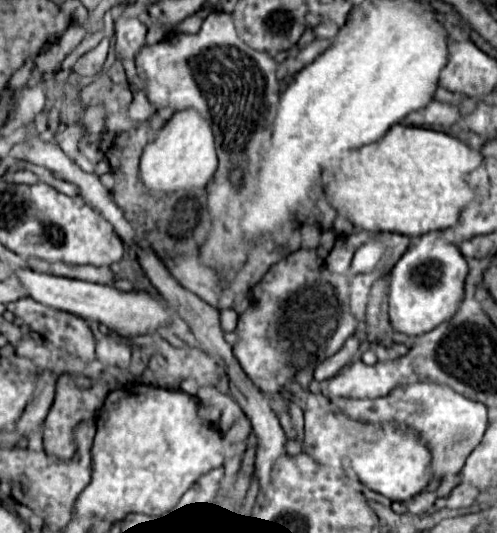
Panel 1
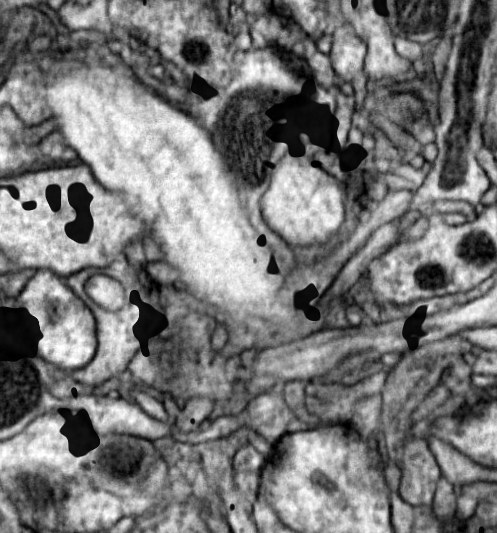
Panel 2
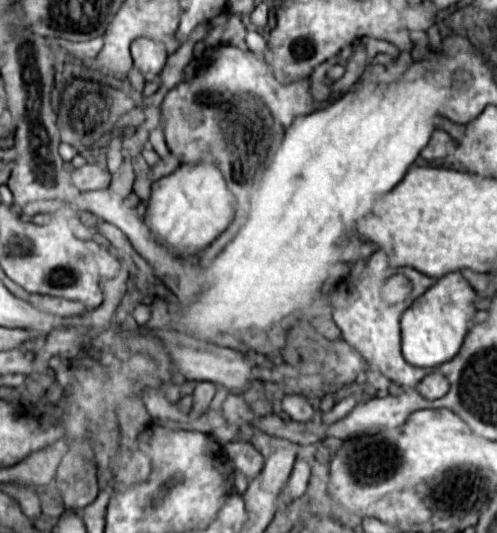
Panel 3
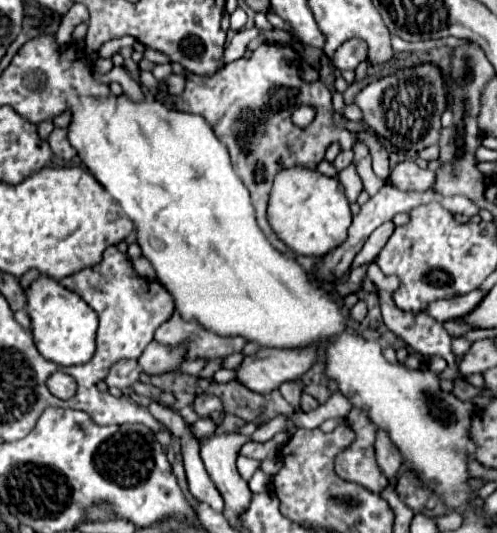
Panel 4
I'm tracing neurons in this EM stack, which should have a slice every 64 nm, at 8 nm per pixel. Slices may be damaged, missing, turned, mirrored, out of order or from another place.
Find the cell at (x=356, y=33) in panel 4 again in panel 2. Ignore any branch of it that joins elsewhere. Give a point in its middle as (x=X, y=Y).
(x=382, y=62)

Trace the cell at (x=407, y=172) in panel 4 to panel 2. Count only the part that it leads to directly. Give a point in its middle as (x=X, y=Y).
(x=393, y=183)

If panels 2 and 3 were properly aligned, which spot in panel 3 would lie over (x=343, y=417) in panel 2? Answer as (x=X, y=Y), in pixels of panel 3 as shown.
(x=153, y=417)

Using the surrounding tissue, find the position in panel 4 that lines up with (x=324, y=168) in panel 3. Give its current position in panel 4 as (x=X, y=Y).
(x=172, y=168)

